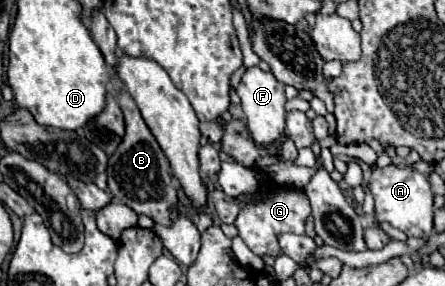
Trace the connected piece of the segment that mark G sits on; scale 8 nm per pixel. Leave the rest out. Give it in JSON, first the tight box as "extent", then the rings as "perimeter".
{"extent":[234,184,310,258],"perimeter":[[[268,184],[268,188],[258,190],[252,194],[254,202],[248,202],[250,194],[238,196],[244,206],[240,208],[240,214],[234,220],[234,226],[238,228],[238,236],[246,242],[246,246],[258,254],[258,256],[272,256],[278,258],[282,256],[282,248],[278,246],[278,234],[292,232],[292,234],[304,234],[306,232],[306,218],[310,214],[310,202],[304,194],[304,190],[294,190],[294,188],[284,188],[276,184]]]}

